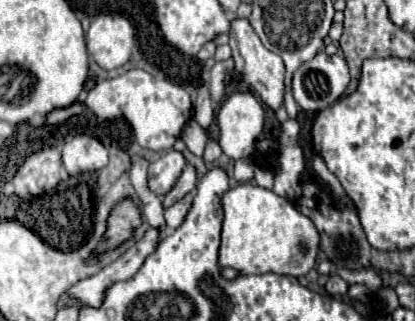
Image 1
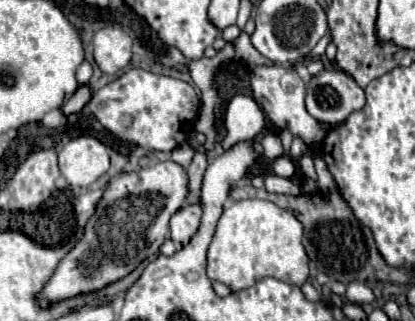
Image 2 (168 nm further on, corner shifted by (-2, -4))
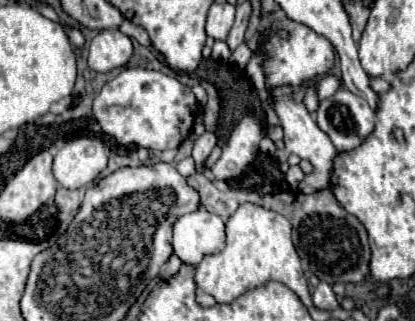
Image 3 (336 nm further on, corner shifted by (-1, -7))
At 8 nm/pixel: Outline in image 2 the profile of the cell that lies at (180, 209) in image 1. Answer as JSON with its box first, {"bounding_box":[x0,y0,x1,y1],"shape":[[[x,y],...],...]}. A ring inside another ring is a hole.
{"bounding_box":[171,205,201,247],"shape":[[[189,205],[189,207],[179,209],[171,217],[171,239],[181,247],[187,245],[199,229],[199,221],[201,221],[201,207],[199,205]]]}

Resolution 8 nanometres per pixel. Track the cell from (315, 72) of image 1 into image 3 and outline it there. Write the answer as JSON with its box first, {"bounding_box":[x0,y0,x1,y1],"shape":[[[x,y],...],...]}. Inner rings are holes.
{"bounding_box":[316,88,374,152],"shape":[[[340,88],[320,102],[316,122],[330,136],[336,150],[346,152],[360,146],[372,132],[374,112],[364,98],[348,92],[348,88]]]}

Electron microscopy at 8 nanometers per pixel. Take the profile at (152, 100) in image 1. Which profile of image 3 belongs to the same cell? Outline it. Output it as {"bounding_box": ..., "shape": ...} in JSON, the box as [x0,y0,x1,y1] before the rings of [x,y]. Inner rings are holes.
{"bounding_box":[94,68,198,150],"shape":[[[126,68],[104,84],[94,98],[94,118],[102,130],[116,138],[118,144],[136,144],[152,150],[172,150],[188,136],[198,114],[196,96],[188,86],[162,72],[144,68]],[[184,124],[184,136],[182,136]]]}

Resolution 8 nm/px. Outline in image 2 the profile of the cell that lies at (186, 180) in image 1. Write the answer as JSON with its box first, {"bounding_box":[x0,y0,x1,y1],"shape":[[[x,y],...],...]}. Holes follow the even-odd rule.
{"bounding_box":[187,151,207,191],"shape":[[[195,151],[195,157],[187,169],[189,173],[189,189],[191,191],[199,191],[201,189],[201,181],[207,169],[207,153],[205,151]]]}

